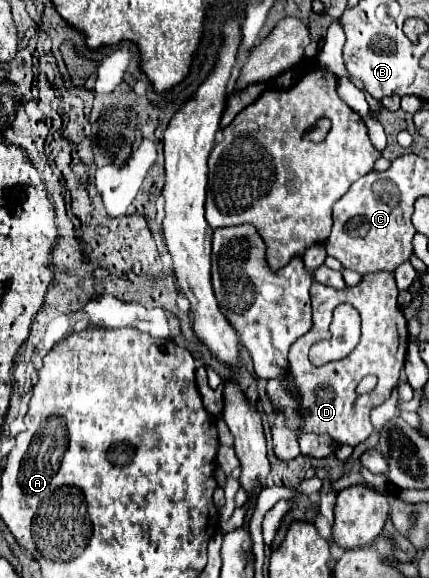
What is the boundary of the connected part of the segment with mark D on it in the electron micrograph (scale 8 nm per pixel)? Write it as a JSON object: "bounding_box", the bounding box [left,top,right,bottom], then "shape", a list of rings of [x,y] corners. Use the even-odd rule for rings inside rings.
{"bounding_box":[268,272,408,460],"shape":[[[374,272],[364,274],[362,282],[358,282],[352,288],[346,290],[334,290],[334,288],[322,288],[324,292],[316,294],[316,282],[310,288],[312,298],[312,318],[314,318],[314,330],[310,334],[298,338],[294,346],[290,348],[290,368],[288,378],[298,386],[300,392],[300,404],[306,408],[306,418],[298,418],[298,402],[292,400],[292,396],[284,390],[282,380],[268,380],[268,394],[272,404],[276,406],[276,420],[272,422],[272,438],[274,438],[274,452],[282,460],[290,460],[298,456],[298,432],[316,432],[316,434],[330,434],[338,444],[358,446],[372,434],[372,422],[370,422],[370,410],[382,404],[390,398],[392,388],[396,386],[400,378],[400,370],[404,366],[406,346],[408,346],[408,330],[402,310],[396,304],[398,288],[394,274],[390,272]],[[340,304],[352,304],[362,318],[362,336],[358,346],[342,360],[328,362],[324,366],[314,366],[308,360],[308,348],[318,340],[324,338],[324,330],[328,330],[328,324],[332,320],[332,312]],[[374,374],[378,378],[376,388],[370,394],[358,394],[356,386],[358,382]]]}

